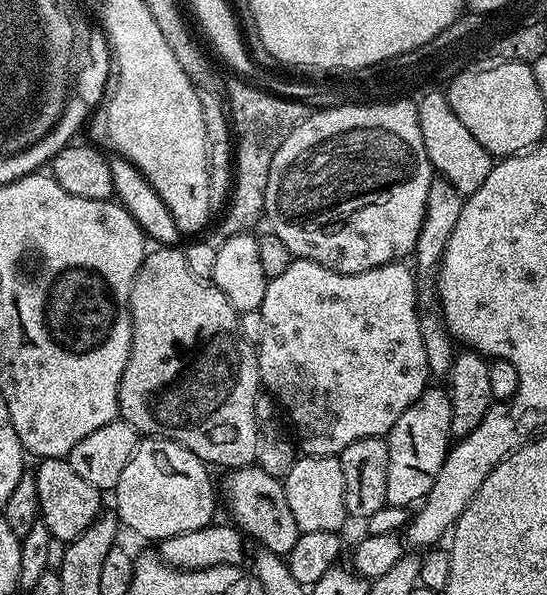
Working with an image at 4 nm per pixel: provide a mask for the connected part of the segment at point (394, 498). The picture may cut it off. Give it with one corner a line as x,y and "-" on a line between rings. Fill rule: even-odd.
427,386
426,391
420,393
420,397
416,397
416,401
412,401
412,405
408,405
408,409
404,409
404,413
400,413
396,425
392,425
386,439
388,445
388,493
386,494
386,502
392,506
410,509
421,504
432,489
432,481
436,481
436,473
440,473
440,465
444,465
446,453
452,446
450,397
443,388
441,391
440,388
434,386

